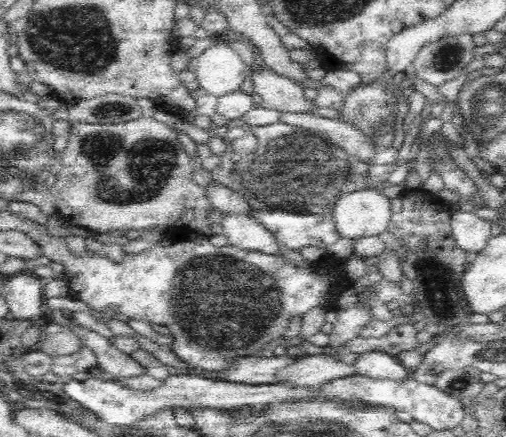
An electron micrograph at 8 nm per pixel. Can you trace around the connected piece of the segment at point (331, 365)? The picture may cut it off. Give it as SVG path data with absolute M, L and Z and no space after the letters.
M327 355L305 356L297 364L281 371L279 383L291 383L298 387L319 387L327 379L337 379L353 373L353 365L343 364Z

